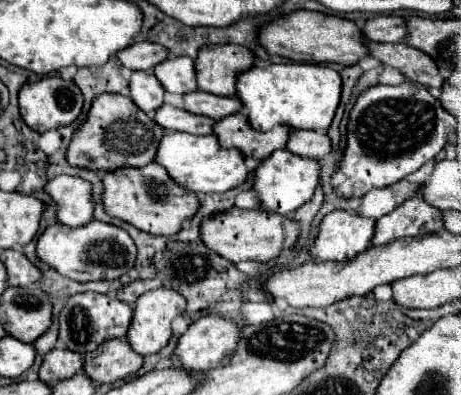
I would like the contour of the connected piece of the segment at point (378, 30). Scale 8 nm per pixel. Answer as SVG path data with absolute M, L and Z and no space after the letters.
M375 16L367 20L363 34L371 42L403 42L407 38L407 22L401 16Z

